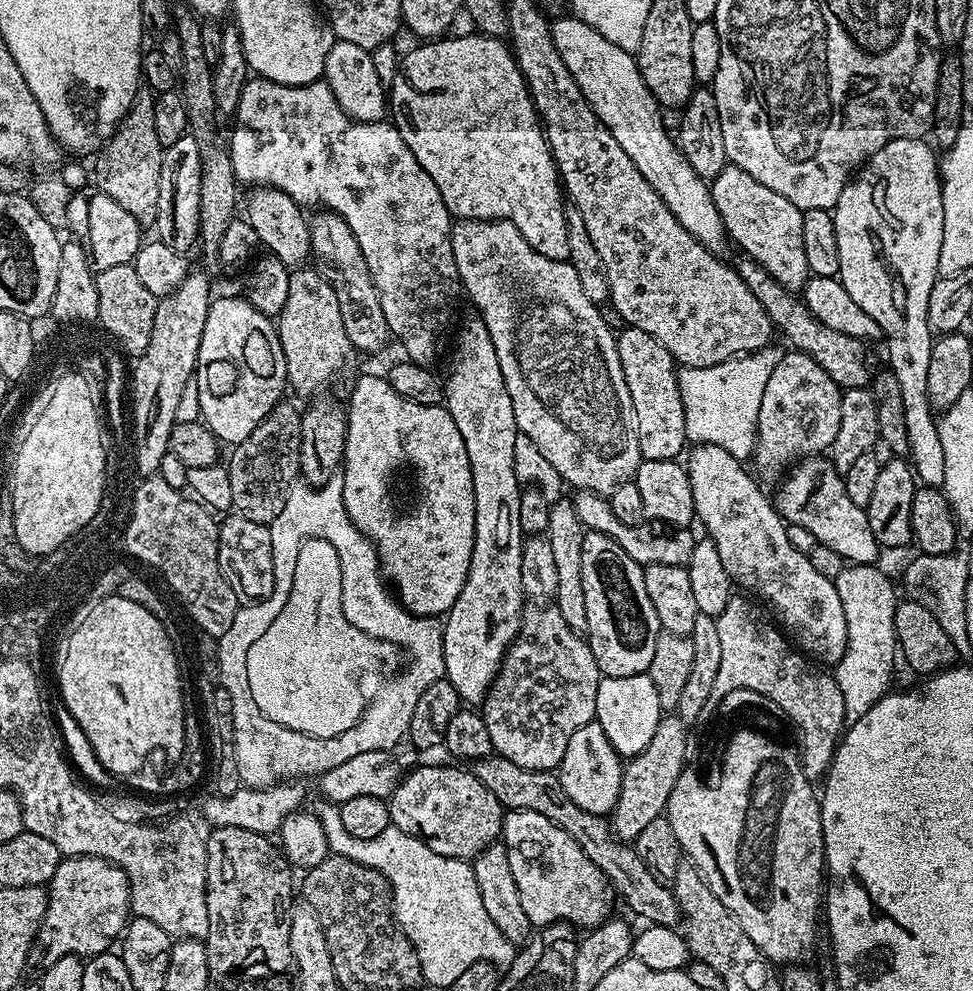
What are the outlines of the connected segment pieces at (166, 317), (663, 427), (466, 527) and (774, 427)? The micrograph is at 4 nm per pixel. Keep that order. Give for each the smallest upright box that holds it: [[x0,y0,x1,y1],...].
[[130,271,212,478],[616,326,689,460],[342,376,474,617],[754,351,842,485]]

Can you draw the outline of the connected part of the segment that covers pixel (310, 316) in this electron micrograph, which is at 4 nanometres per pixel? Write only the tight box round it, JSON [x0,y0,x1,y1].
[278,266,354,398]

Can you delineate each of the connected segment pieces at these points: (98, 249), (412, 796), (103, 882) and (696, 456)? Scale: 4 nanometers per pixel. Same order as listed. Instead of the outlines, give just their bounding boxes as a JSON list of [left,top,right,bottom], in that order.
[[67,190,142,272],[387,764,506,862],[28,856,132,970],[686,444,847,666]]

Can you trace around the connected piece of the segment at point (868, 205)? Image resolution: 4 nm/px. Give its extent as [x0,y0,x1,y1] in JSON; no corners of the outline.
[832,136,946,488]

